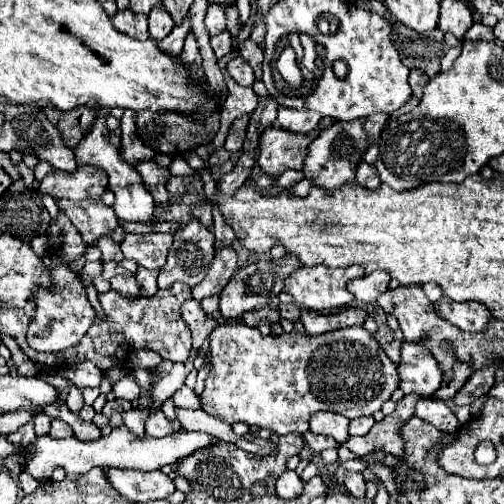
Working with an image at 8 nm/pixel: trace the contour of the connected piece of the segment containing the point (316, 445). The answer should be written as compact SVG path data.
M307 431L307 433L303 435L303 439L305 439L305 443L309 445L309 449L315 451L315 453L321 453L321 451L331 449L331 447L335 447L335 449L339 447L337 441L333 441L333 437L327 437L327 435L315 435L315 433L311 433L311 431Z

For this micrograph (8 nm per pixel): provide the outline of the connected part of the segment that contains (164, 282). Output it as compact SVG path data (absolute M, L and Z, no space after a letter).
M197 219L181 225L173 237L175 241L169 249L167 263L159 271L157 285L159 289L167 289L175 281L181 281L195 287L205 277L205 271L213 261L215 237Z

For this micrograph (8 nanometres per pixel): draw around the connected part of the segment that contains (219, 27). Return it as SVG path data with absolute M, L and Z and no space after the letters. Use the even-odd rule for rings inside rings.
M209 5L205 15L205 27L211 35L217 35L225 29L225 11L219 5Z

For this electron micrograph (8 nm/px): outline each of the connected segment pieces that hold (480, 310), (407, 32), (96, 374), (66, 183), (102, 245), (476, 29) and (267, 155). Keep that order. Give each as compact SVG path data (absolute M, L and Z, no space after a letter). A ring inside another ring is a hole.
M441 297L435 303L435 311L439 317L447 319L451 325L459 327L461 331L469 333L483 333L487 329L487 323L493 319L489 317L489 311L481 303L455 303L449 297Z
M399 23L393 25L391 41L399 51L403 65L407 65L409 69L423 69L429 77L435 77L441 71L439 63L447 53L441 29L417 33Z
M85 361L81 365L71 365L67 371L65 371L67 379L79 387L79 389L85 389L85 387L99 387L101 385L101 369L97 369L93 363Z
M79 165L73 173L51 171L39 189L55 199L101 199L107 191L107 173L93 165Z
M101 237L97 247L103 253L103 261L123 261L123 253L119 249L119 243L115 243L111 237Z
M473 23L473 27L465 33L463 37L465 41L495 41L495 43L501 43L495 35L493 35L493 29L483 25L483 23Z
M279 127L265 129L261 133L261 137L259 137L259 159L257 159L263 173L267 173L271 177L279 177L287 169L301 169L305 153L307 153L307 145L319 135L319 131L321 129L315 129L315 131L307 133L307 135L301 135L301 133L289 133L289 131L279 129Z

